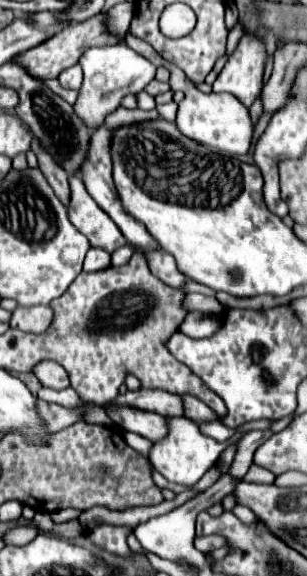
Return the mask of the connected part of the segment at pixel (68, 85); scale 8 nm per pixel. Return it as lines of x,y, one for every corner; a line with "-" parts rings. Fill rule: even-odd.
75,65
75,67
65,69
65,71
61,71
61,75
57,79
59,79
59,83
61,83
63,89
79,89
81,87
81,81
83,81
81,67

